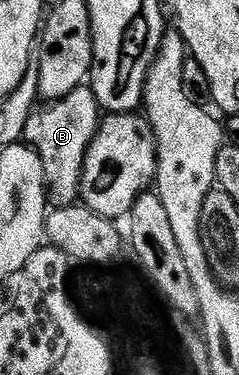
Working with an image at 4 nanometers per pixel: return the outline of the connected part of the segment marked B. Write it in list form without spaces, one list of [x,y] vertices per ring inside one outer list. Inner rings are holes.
[[[82,84],[79,88],[67,92],[67,96],[54,102],[45,102],[40,108],[34,109],[27,120],[23,138],[32,146],[43,164],[45,196],[52,209],[58,210],[78,201],[87,148],[97,134],[102,117],[103,111],[97,97],[93,95],[92,86]]]

